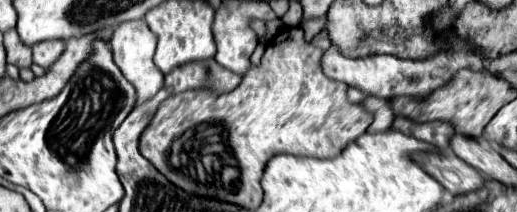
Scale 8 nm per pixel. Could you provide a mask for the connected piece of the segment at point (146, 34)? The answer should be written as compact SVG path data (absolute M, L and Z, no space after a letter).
M137 19L137 21L123 21L111 35L109 39L111 47L113 47L113 59L117 63L117 67L125 73L125 77L133 83L133 87L137 89L137 103L147 101L149 97L153 97L161 85L163 85L163 73L157 69L157 65L153 63L153 55L155 55L155 47L157 47L157 35L147 27L145 19Z

